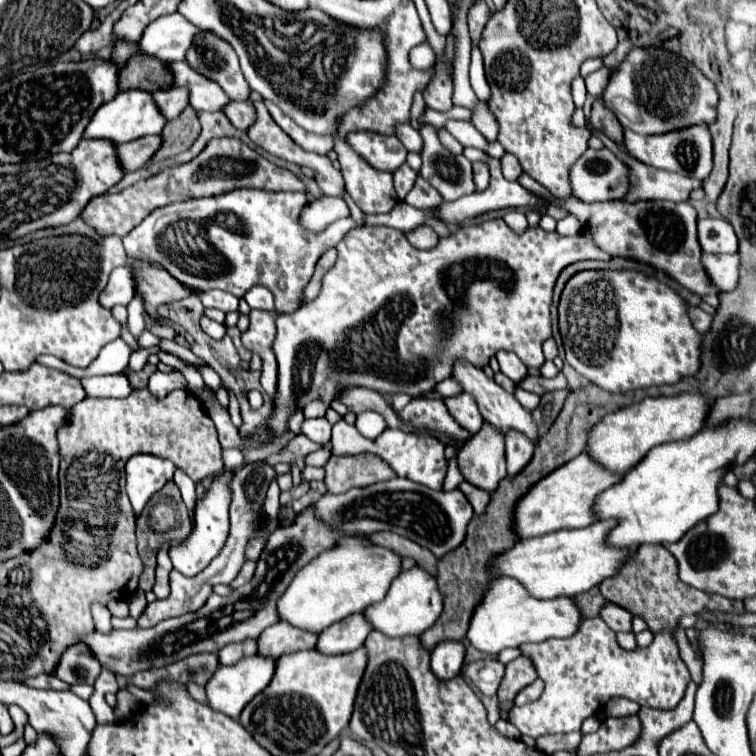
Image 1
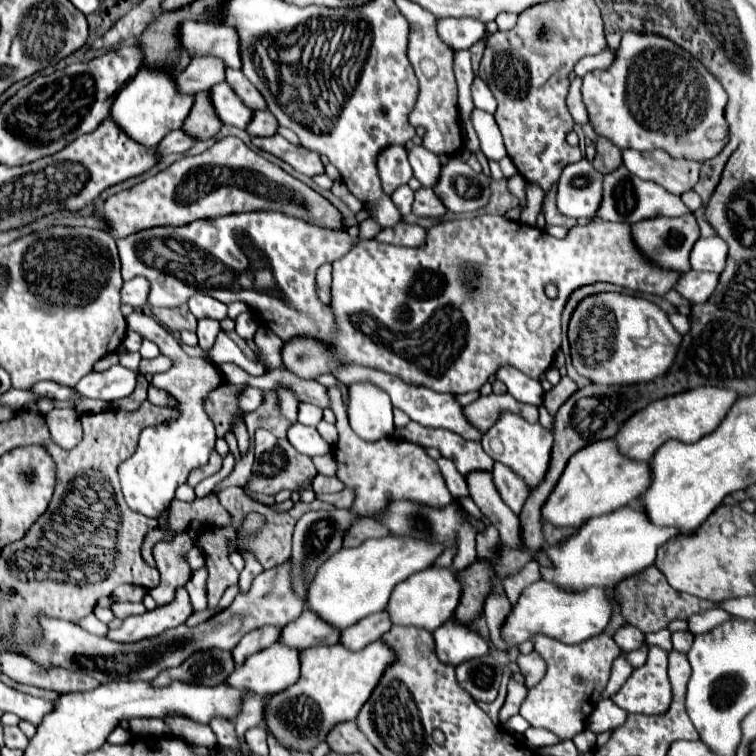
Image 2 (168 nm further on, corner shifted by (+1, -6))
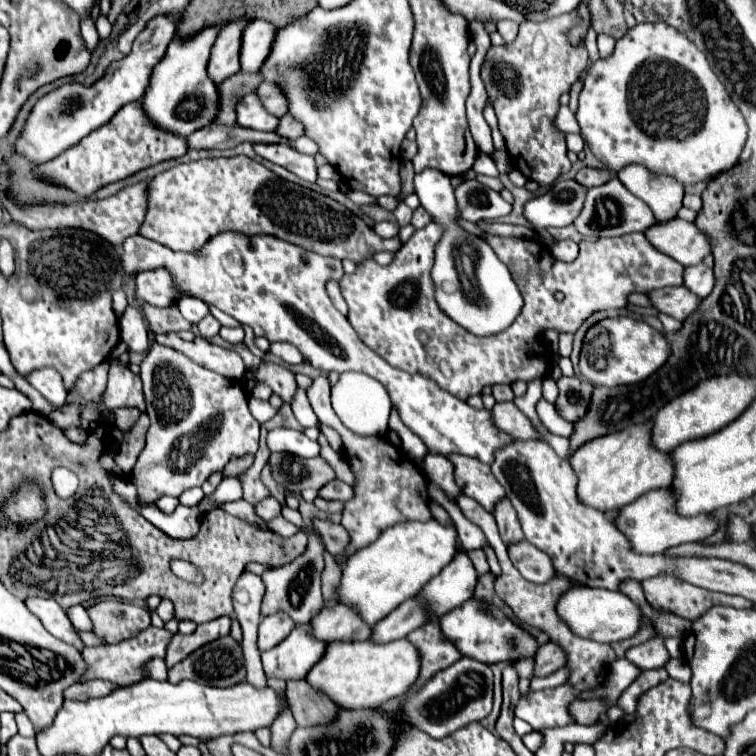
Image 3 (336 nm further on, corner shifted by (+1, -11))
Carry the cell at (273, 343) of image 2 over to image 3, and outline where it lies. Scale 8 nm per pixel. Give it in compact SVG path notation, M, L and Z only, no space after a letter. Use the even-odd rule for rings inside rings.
M274 342L270 346L270 352L280 356L288 364L300 364L300 362L304 362L304 356L300 354L300 350L296 346L292 346L292 344L286 344L286 342Z

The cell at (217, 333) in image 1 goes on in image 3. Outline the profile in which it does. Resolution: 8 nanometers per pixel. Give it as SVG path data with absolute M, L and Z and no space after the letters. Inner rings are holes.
M208 314L204 320L200 320L200 324L198 324L200 334L202 334L202 336L206 336L206 338L218 336L220 328L222 328L222 324L220 324L220 322L218 322L214 316L210 316L210 314Z

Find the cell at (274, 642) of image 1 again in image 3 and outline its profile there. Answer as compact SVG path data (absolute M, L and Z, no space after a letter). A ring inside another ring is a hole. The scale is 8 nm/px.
M332 604L320 610L312 620L314 636L322 642L332 640L368 640L372 634L372 626L364 624L352 608L346 604Z

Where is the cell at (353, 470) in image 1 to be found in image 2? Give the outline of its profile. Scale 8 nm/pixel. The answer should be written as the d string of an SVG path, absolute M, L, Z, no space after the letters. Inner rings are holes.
M346 487L344 491L338 491L338 493L332 493L332 495L318 495L318 499L320 499L320 501L326 501L326 503L330 503L330 505L334 505L334 507L350 507L354 495L352 495L352 491L348 491L348 487Z

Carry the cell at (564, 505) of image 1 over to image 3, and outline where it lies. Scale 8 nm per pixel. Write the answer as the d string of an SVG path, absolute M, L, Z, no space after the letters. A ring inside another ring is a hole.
M652 420L648 424L632 424L624 432L612 432L612 436L590 440L574 452L570 464L578 476L578 498L600 512L624 508L650 490L668 488L674 478L670 452L656 450L652 444Z

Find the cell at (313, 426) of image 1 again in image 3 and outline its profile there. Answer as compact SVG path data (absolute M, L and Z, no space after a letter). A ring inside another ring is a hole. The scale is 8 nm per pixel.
M279 427L268 432L266 438L270 452L290 452L302 458L314 458L320 454L320 444L310 440L300 430Z

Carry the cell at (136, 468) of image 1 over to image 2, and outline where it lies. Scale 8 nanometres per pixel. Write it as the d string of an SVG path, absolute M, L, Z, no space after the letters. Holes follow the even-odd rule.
M130 313L126 317L126 323L130 331L136 331L144 339L154 341L160 347L160 353L168 357L176 357L174 367L166 373L154 375L152 385L156 389L164 389L172 393L178 399L178 411L182 413L180 419L174 419L174 421L168 421L156 427L146 427L140 435L136 453L118 467L122 493L124 493L128 507L146 517L158 517L168 507L168 503L174 499L176 487L186 481L188 473L194 467L202 467L208 461L210 451L214 449L214 441L216 441L214 423L206 415L202 403L208 397L208 393L222 383L222 375L216 365L212 367L210 363L198 357L188 359L188 355L180 349L176 337L152 317L144 313Z

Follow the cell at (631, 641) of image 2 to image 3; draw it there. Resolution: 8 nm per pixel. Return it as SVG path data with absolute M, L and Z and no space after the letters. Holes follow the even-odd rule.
M656 636L648 640L646 644L634 646L626 652L626 660L630 660L640 670L652 670L652 668L664 668L670 660L668 650L664 650L664 638Z

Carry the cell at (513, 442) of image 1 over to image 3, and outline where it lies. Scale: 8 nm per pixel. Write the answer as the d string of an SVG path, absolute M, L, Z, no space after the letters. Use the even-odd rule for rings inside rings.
M506 498L496 506L494 518L496 518L496 522L498 522L502 542L504 542L506 546L512 546L512 544L518 544L518 542L524 540L524 534L522 534L522 528L520 528L518 516L516 516L512 504L510 504Z

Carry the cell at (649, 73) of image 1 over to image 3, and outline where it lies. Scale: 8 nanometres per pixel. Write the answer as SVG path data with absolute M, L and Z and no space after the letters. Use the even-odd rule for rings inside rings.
M646 22L646 24L638 24L634 28L630 28L620 40L616 40L616 46L614 46L614 52L608 56L608 58L600 58L598 62L594 62L586 74L584 74L584 88L578 96L578 112L576 112L576 120L580 124L580 130L582 134L586 136L588 140L588 148L592 150L592 154L612 172L618 172L620 168L628 166L628 164L642 164L646 166L650 172L656 172L656 174L662 174L662 176L672 176L676 178L680 184L688 186L688 184L696 184L696 182L702 182L702 180L708 180L708 178L714 178L722 172L728 172L732 170L736 164L738 164L738 158L740 158L740 152L746 144L746 136L748 136L748 126L746 126L746 120L742 116L742 112L738 110L738 106L732 102L730 94L726 92L724 84L718 80L718 76L712 72L706 56L688 40L682 36L682 32L676 32L676 28L664 24L664 22Z

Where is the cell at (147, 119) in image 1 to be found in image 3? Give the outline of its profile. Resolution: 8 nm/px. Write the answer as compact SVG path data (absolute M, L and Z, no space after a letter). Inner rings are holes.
M206 28L204 32L196 32L192 40L174 38L170 42L166 56L154 68L150 86L142 98L144 110L156 126L180 136L190 136L194 130L200 130L212 124L212 120L216 120L216 112L218 112L216 104L220 104L218 84L210 80L206 72L210 50L216 40L216 32L220 32L220 28Z

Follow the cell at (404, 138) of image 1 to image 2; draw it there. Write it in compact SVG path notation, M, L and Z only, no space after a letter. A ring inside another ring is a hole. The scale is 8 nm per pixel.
M414 145L408 151L408 161L414 169L414 177L424 185L424 187L432 187L440 175L440 161L438 155L428 153L428 149L424 149L422 145Z

